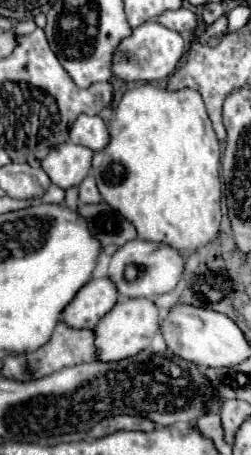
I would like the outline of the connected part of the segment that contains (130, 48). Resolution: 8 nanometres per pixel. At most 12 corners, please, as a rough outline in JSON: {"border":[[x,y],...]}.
{"border":[[156,21],[132,29],[112,55],[122,81],[174,73],[184,39]]}

